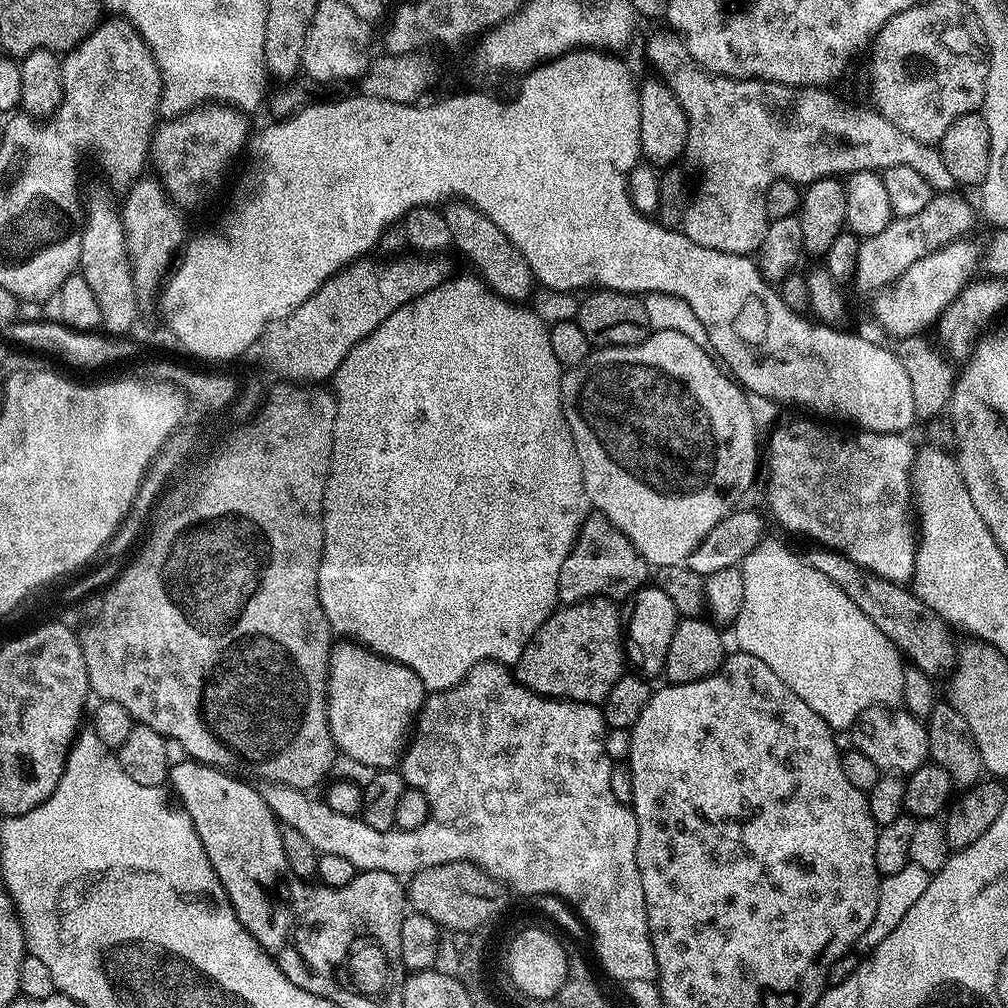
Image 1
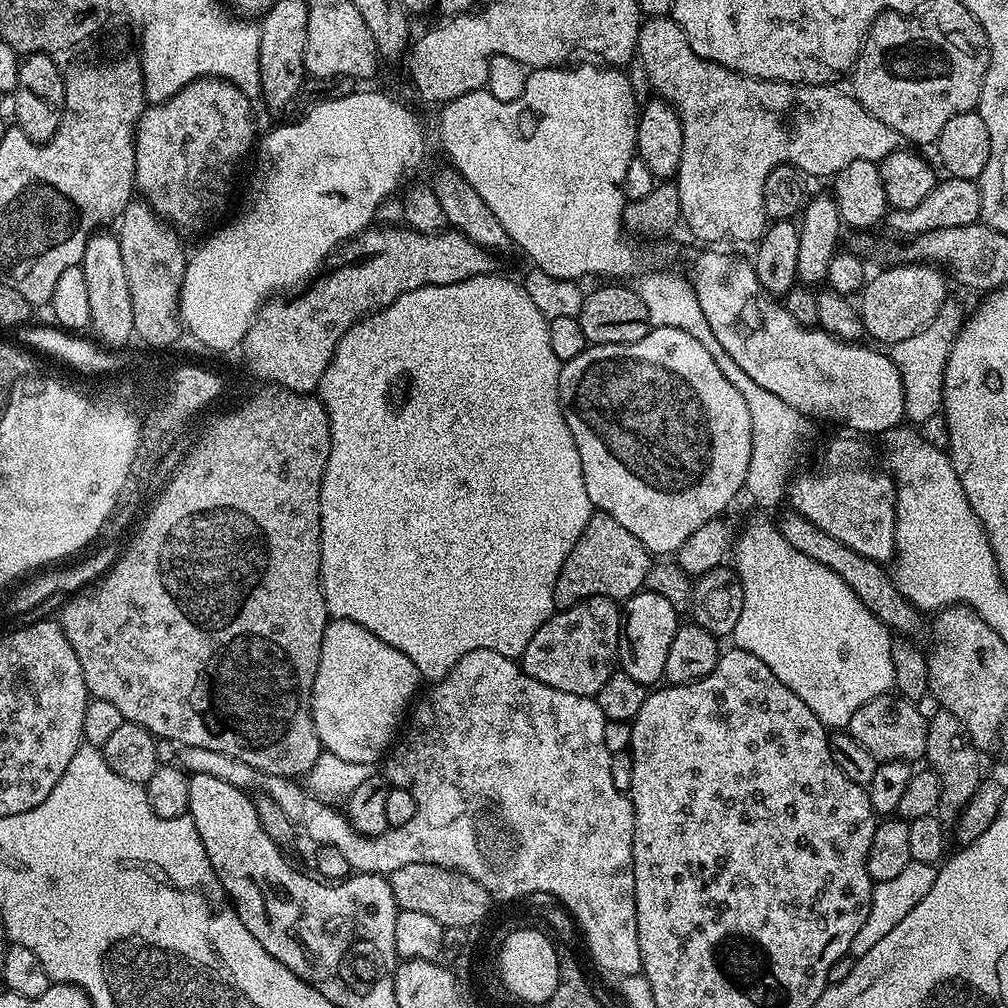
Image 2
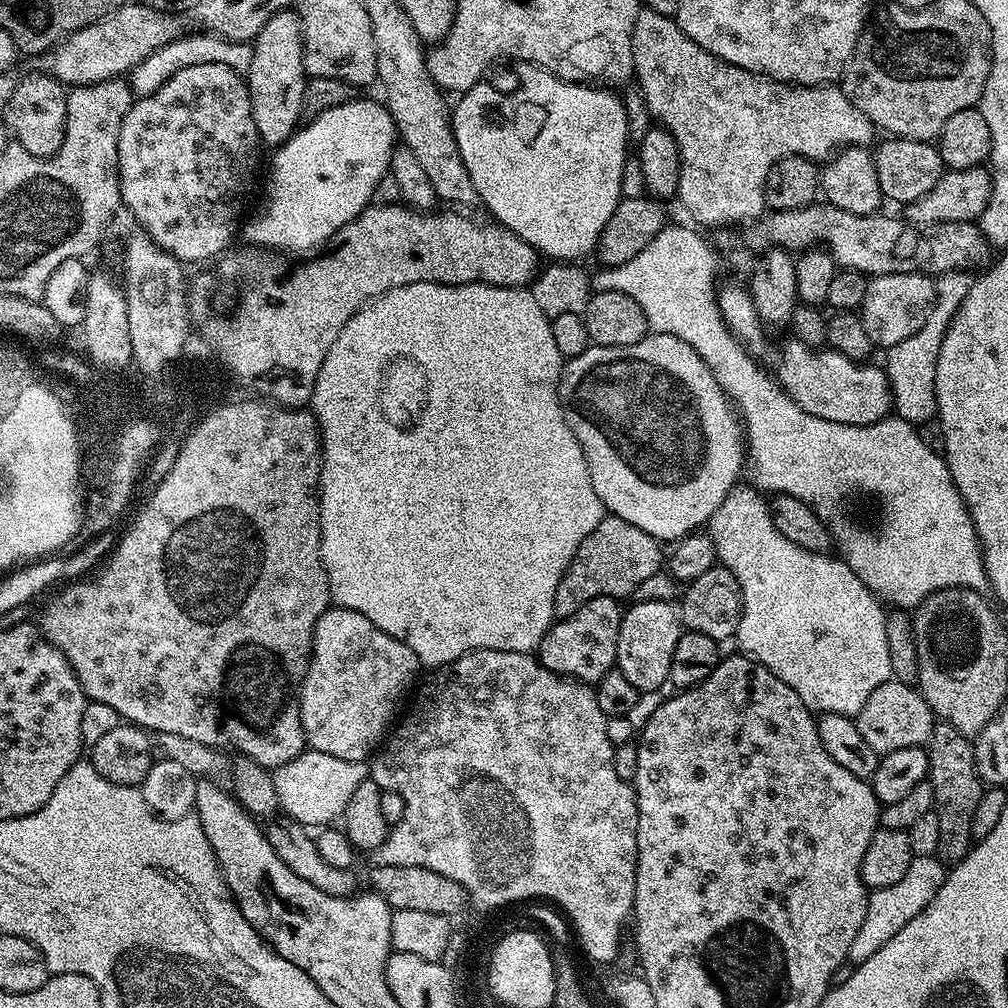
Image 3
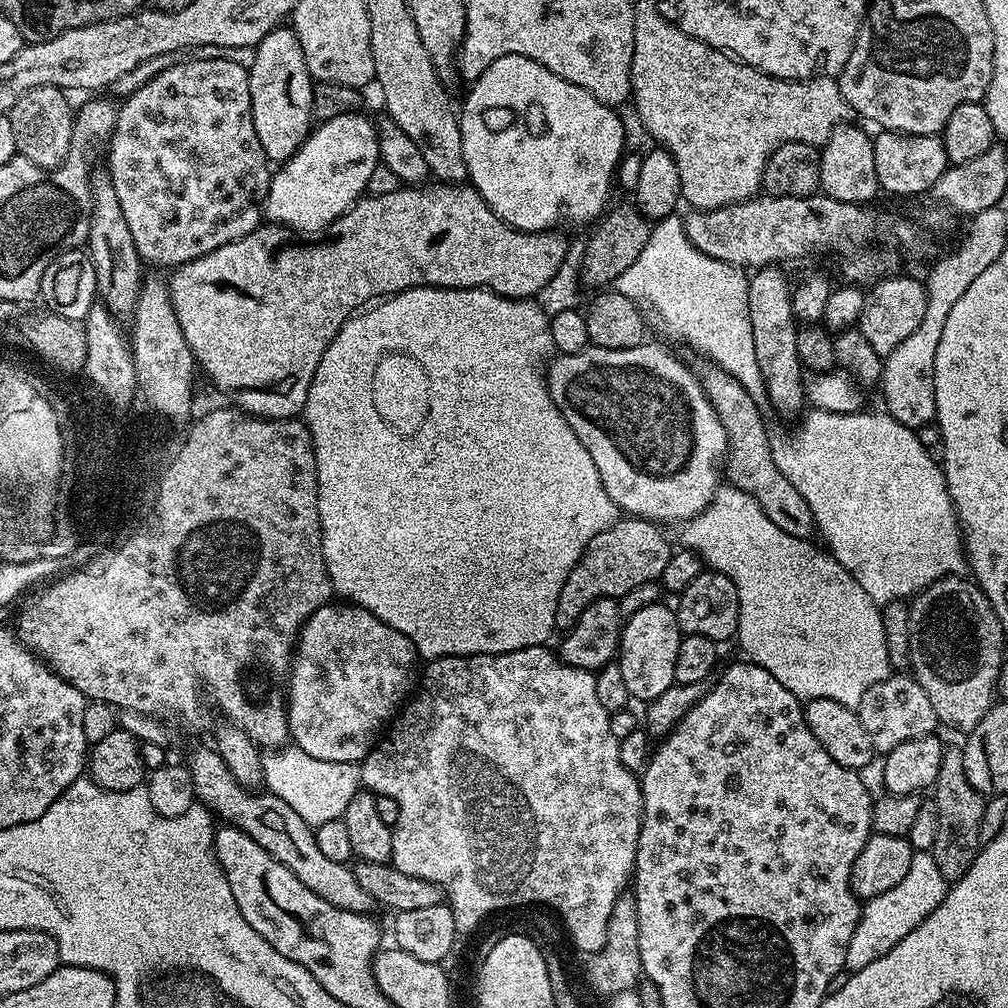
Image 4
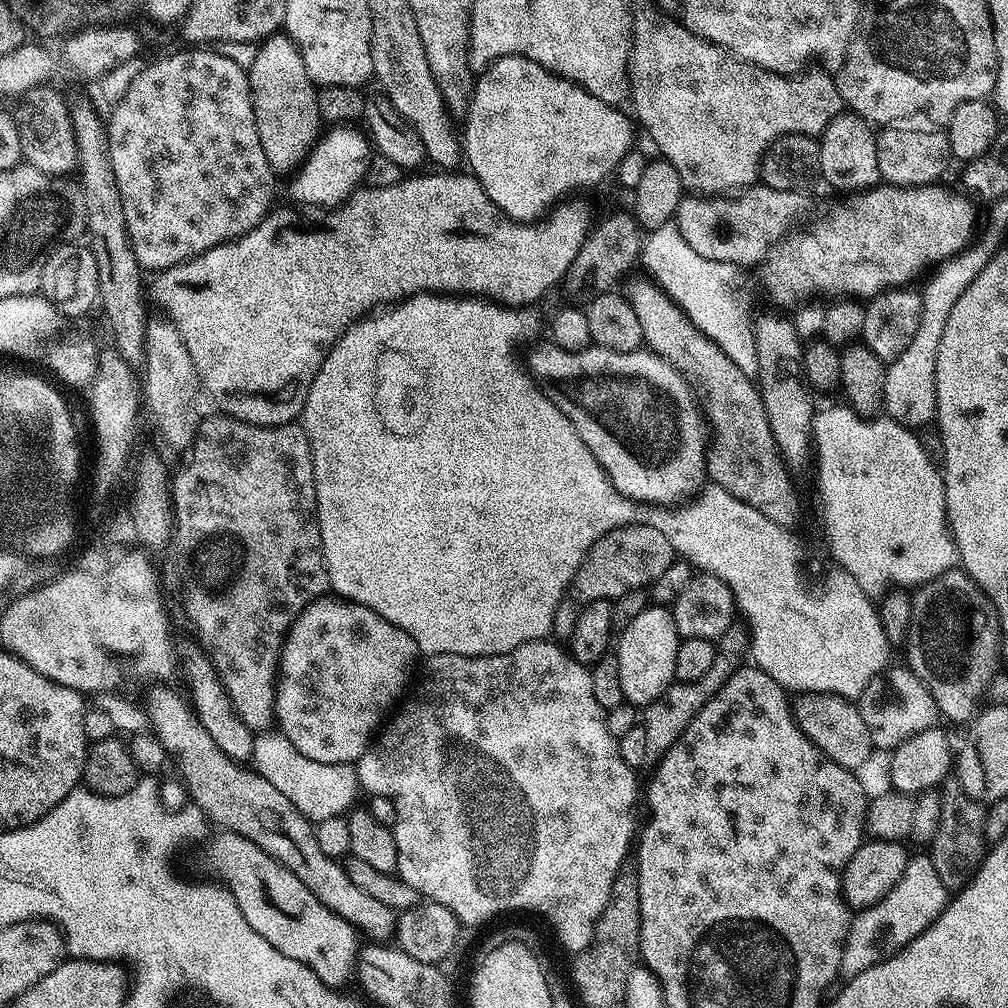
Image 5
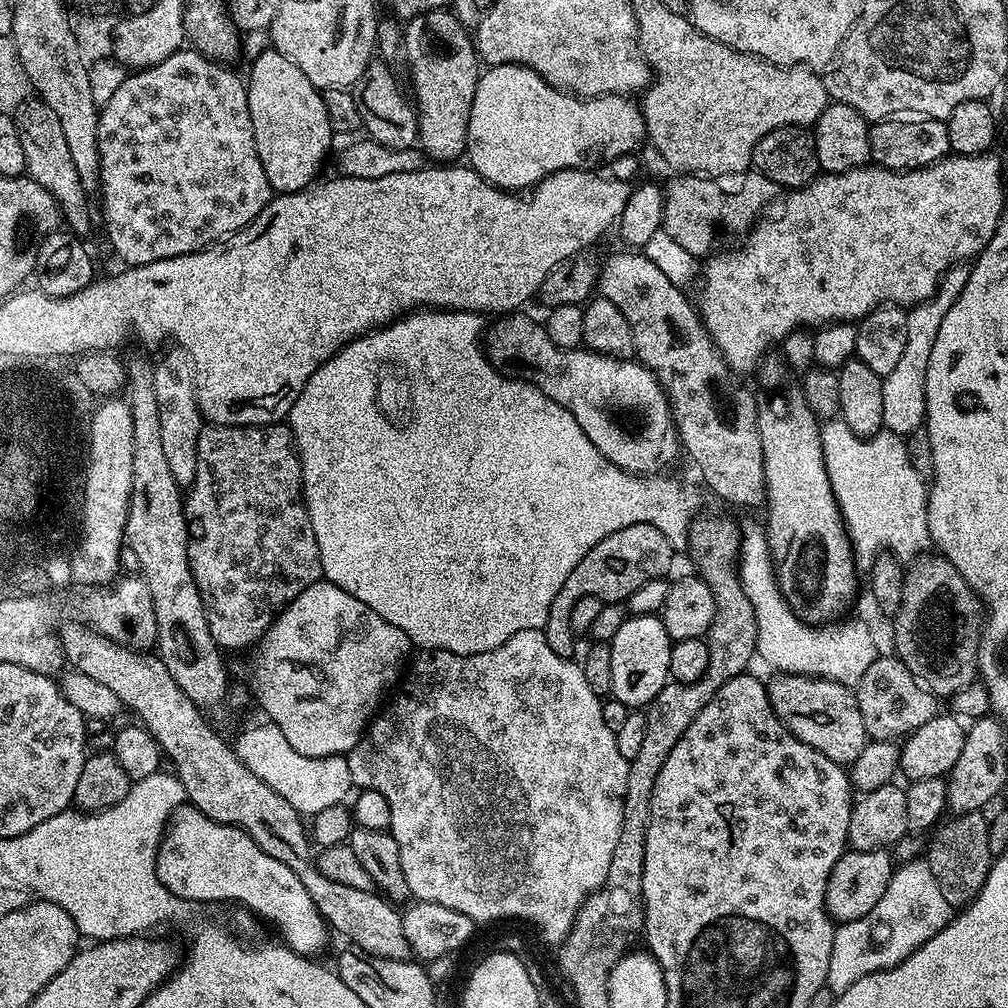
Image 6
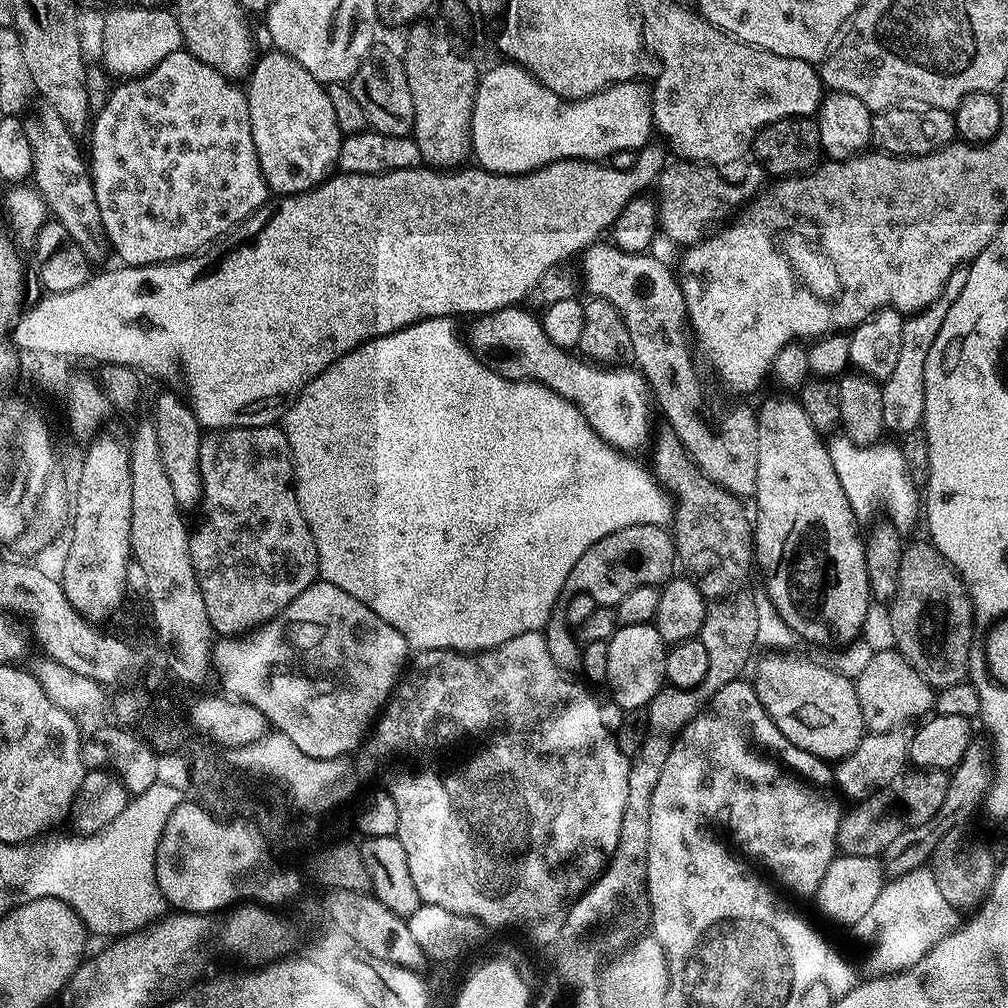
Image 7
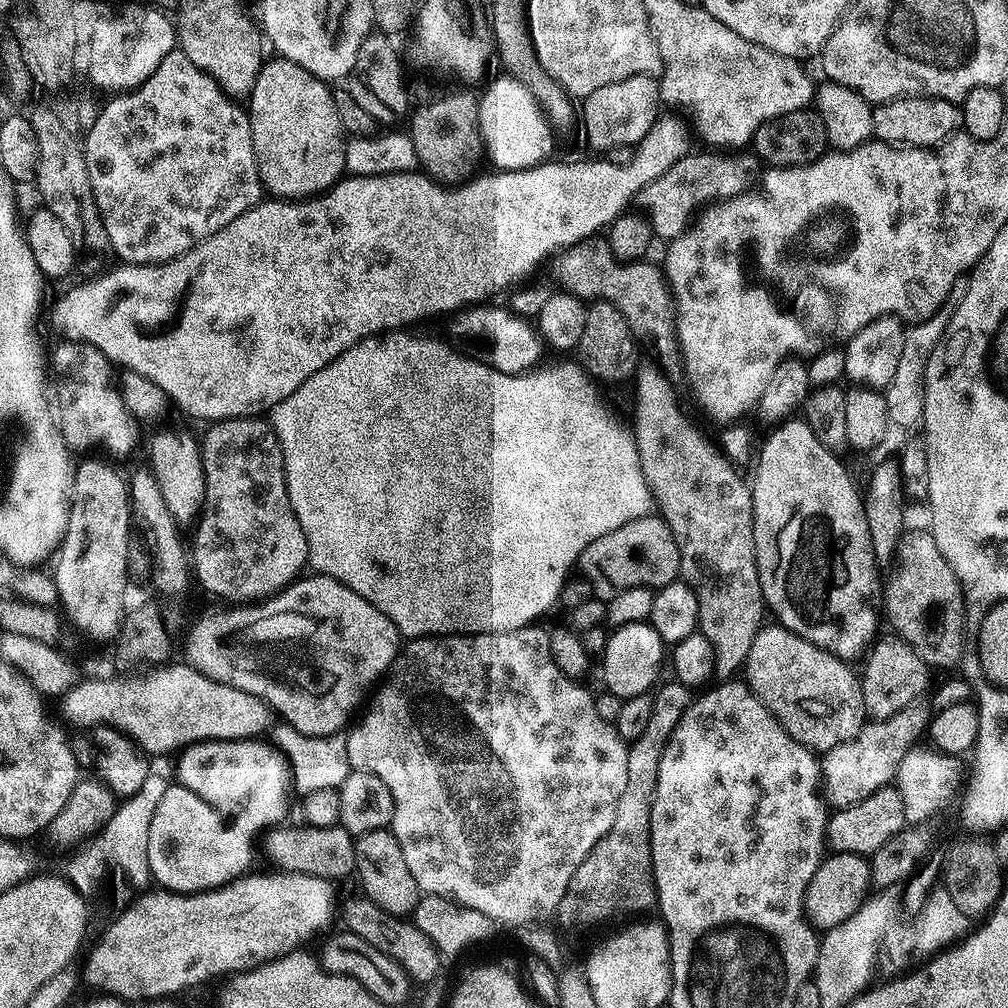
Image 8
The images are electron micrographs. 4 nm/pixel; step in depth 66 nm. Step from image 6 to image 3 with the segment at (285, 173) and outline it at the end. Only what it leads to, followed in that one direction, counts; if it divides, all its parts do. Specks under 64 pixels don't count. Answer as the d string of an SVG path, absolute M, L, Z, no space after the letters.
M285 10L274 14L274 18L260 28L251 50L246 83L258 134L265 145L287 145L301 127L300 116L305 115L304 91L309 82L304 70L304 31L299 11Z

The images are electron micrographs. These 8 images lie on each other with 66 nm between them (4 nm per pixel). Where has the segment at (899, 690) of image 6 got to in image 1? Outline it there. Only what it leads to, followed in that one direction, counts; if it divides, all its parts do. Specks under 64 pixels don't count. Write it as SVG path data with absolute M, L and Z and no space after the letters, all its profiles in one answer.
M875 704L873 708L862 710L850 729L855 751L866 754L870 762L884 774L911 774L921 768L929 759L928 729L921 717L900 706Z

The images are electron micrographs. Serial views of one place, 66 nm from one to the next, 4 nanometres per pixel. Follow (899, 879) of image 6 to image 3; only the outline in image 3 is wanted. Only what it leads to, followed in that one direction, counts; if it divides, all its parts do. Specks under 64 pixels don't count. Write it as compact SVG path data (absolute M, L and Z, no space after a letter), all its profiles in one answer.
M913 856L906 874L894 886L882 886L869 895L866 906L866 918L862 918L862 926L858 926L858 934L854 934L854 942L850 942L848 960L853 965L866 962L870 954L878 954L910 918L918 918L926 906L938 894L946 875L946 865L936 856Z

